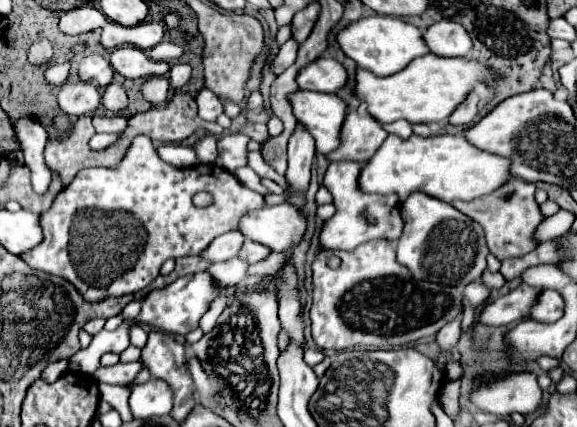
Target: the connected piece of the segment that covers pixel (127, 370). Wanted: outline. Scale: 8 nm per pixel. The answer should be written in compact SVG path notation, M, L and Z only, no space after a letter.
M117 362L113 366L99 366L93 376L97 382L125 386L139 374L139 370L141 370L141 362L129 362L129 364Z

